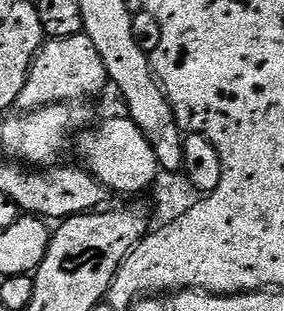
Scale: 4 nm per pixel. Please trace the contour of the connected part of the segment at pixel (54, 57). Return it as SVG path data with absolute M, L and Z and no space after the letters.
M81 34L66 40L49 39L33 58L19 105L22 110L32 111L47 105L79 103L90 100L89 97L99 94L105 87L107 89L108 85L103 59L89 36Z

